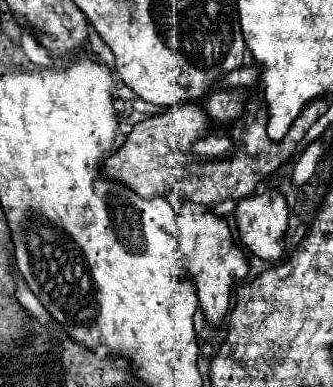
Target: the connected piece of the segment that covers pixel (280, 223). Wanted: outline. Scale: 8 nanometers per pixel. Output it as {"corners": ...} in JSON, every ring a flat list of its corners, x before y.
{"corners":[[268,188,264,194,238,200,236,224,238,224,242,244,248,250,252,250,258,258,268,260,268,262,276,262,284,256,282,240,284,240,284,234,288,228,288,206,286,206,286,198,276,188]]}

